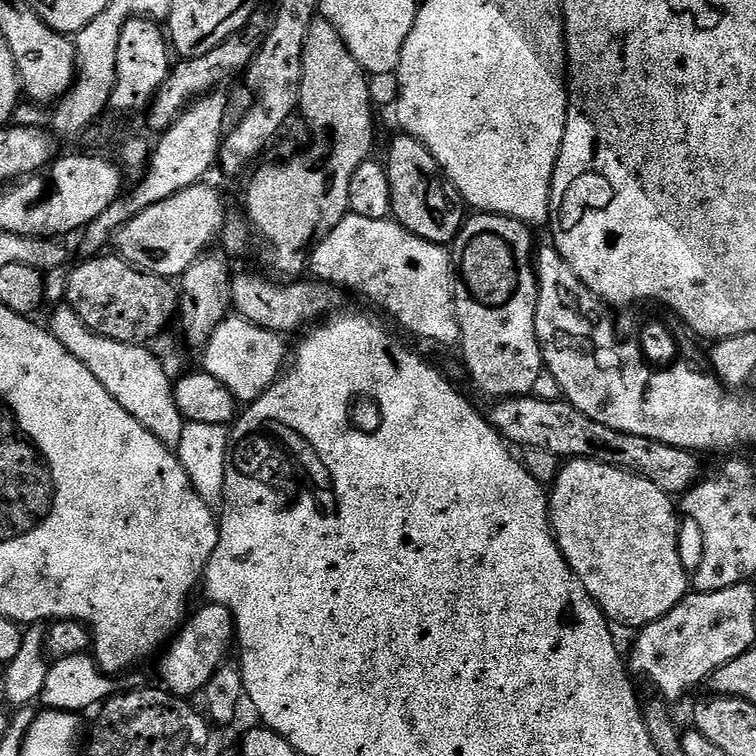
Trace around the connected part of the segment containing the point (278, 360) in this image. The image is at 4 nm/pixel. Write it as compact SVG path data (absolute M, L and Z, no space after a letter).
M228 314L203 345L203 371L218 378L218 382L222 382L222 386L226 386L237 401L254 401L281 375L285 367L284 344L280 340L283 339L277 333L251 324L239 314Z

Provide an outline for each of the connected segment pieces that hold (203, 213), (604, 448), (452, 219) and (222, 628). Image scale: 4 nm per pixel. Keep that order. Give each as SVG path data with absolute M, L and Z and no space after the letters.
M208 182L192 184L136 214L116 231L114 246L124 260L139 270L172 280L181 277L187 266L213 245L216 230L225 226L227 214L220 191Z
M529 394L500 398L493 404L496 405L490 411L491 422L509 445L521 444L521 449L548 452L557 458L602 460L645 476L669 494L686 492L701 475L700 460L696 457L699 455L695 451L622 430L610 430L610 426L602 426L602 422L582 414L582 410L563 398L541 398Z
M399 134L388 148L386 167L390 178L392 211L396 223L435 244L451 245L466 219L460 191L445 176L430 150L413 136Z
M204 602L191 616L192 613L179 625L178 631L171 637L172 645L165 650L164 657L160 660L163 687L173 696L185 698L192 698L195 692L196 695L203 693L214 670L225 661L228 643L231 645L234 640L232 612L226 605Z

